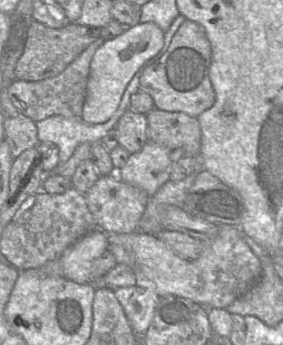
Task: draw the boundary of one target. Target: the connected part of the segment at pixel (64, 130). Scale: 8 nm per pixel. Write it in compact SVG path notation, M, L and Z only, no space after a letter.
M143 67L134 75L127 85L120 104L111 118L100 124L88 124L74 121L63 116L51 116L36 122L38 140L52 142L59 148L59 162L65 163L72 156L76 147L82 143L100 143L101 139L115 128L121 116L130 108L130 97L140 87L140 76Z

